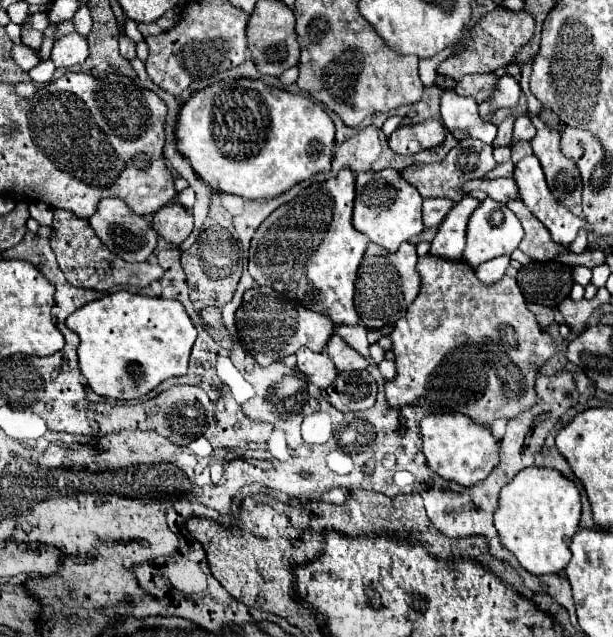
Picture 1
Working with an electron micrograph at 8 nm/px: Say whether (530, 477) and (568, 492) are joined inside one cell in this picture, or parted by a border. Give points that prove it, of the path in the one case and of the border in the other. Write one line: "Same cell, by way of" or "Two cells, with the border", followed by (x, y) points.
Same cell, by way of (550, 489)

